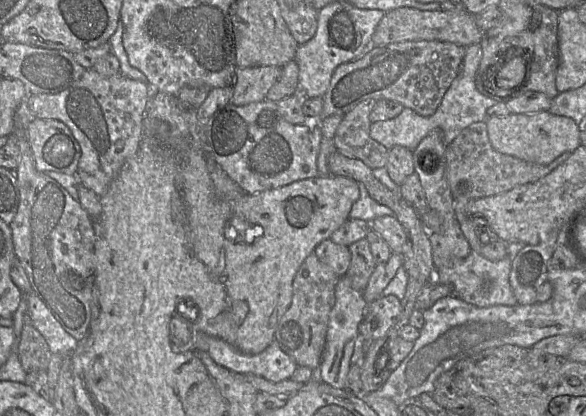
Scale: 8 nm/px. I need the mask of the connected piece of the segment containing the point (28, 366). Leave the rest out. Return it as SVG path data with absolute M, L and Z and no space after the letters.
M28 312L24 316L21 339L17 348L21 368L26 374L46 371L51 352L42 335L33 327Z

